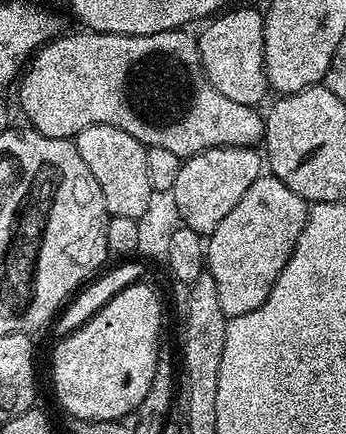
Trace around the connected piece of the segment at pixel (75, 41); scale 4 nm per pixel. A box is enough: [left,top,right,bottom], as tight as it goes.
[16,28,265,160]

